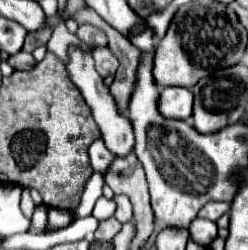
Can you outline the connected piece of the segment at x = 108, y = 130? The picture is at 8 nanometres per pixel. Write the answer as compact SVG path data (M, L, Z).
M70 45L68 47L68 61L66 61L66 71L72 79L72 83L80 89L80 93L84 95L84 101L88 103L92 115L94 115L94 121L102 133L102 139L106 143L106 147L116 153L118 157L126 157L130 151L132 151L132 145L134 145L134 131L132 131L132 123L128 119L126 113L120 113L118 109L118 103L116 99L112 97L110 93L110 87L104 83L104 77L96 71L96 65L94 65L94 57L90 51L82 51L80 47L76 45Z

